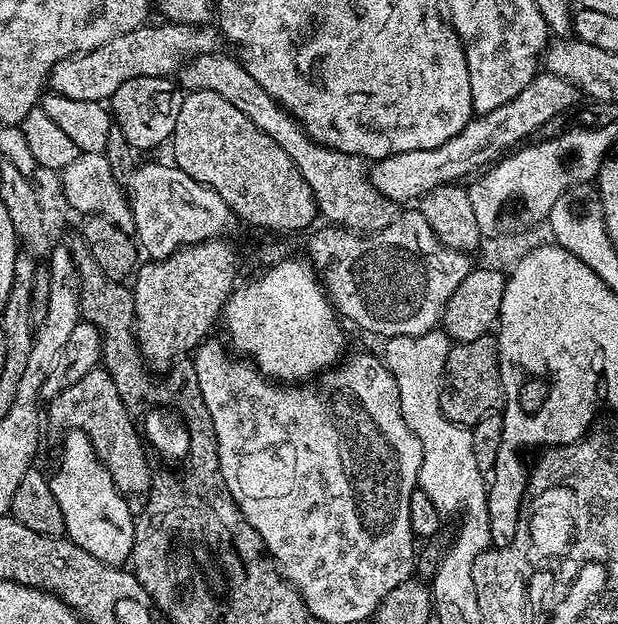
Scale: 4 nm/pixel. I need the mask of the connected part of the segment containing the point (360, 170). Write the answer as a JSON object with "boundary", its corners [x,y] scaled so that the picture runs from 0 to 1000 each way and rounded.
{"boundary":[[[359,85],[341,88],[316,88],[291,109],[290,133],[301,147],[307,146],[340,146],[354,149],[354,155],[362,155],[400,188],[400,194],[408,194],[411,200],[419,200],[471,258],[477,258],[477,271],[490,277],[490,290],[503,296],[503,309],[513,324],[513,335],[521,353],[531,354],[537,362],[555,364],[561,370],[576,370],[579,373],[595,373],[612,370],[633,354],[642,349],[646,343],[644,327],[620,316],[613,303],[607,303],[599,276],[594,272],[592,256],[583,248],[563,248],[549,245],[534,236],[524,236],[521,229],[513,229],[485,204],[472,188],[461,179],[400,117],[400,111],[382,93],[371,93]]]}

